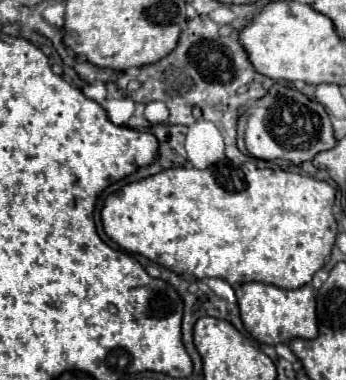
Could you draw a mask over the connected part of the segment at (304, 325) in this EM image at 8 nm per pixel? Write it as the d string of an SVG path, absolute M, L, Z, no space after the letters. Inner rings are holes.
M248 282L236 288L240 318L254 340L260 344L288 344L294 338L312 340L318 336L316 324L316 300L312 286L302 286L298 290L282 290L272 284Z

